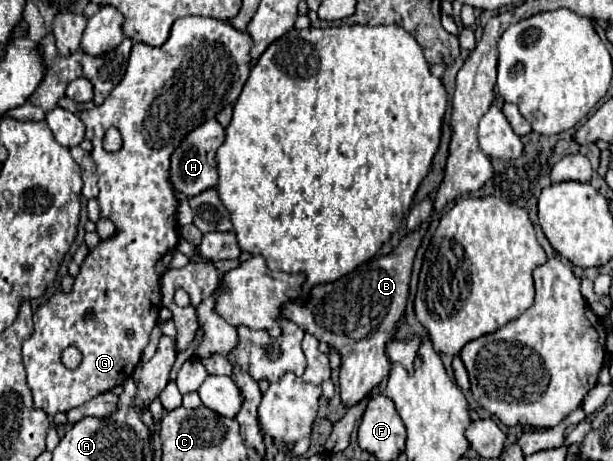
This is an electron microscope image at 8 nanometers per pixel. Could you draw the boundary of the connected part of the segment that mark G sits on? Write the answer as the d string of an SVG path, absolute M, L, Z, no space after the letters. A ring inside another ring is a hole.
M204 16L178 18L172 24L170 36L162 46L152 48L146 44L134 44L120 84L110 92L102 106L94 106L92 110L84 110L80 114L80 120L86 126L86 138L94 146L90 154L98 168L98 202L102 218L112 220L118 228L118 234L110 240L102 240L88 254L88 258L80 266L78 278L74 280L72 294L56 292L34 314L34 334L24 342L22 356L26 374L30 374L34 406L42 408L48 416L54 416L56 412L68 412L110 390L112 386L122 384L140 362L142 350L148 344L150 330L154 328L158 312L162 308L160 276L156 274L154 264L164 252L172 250L180 238L176 224L178 198L174 194L174 186L168 180L172 150L182 142L184 134L200 126L200 122L214 118L226 104L236 102L250 74L250 48L250 34L236 30L226 20ZM110 126L116 126L124 140L118 152L106 152L102 146L104 132ZM90 308L96 312L96 318L86 320L84 314ZM128 328L134 330L134 338L126 336ZM68 346L76 346L82 352L82 364L74 370L68 370L60 362L60 356Z

